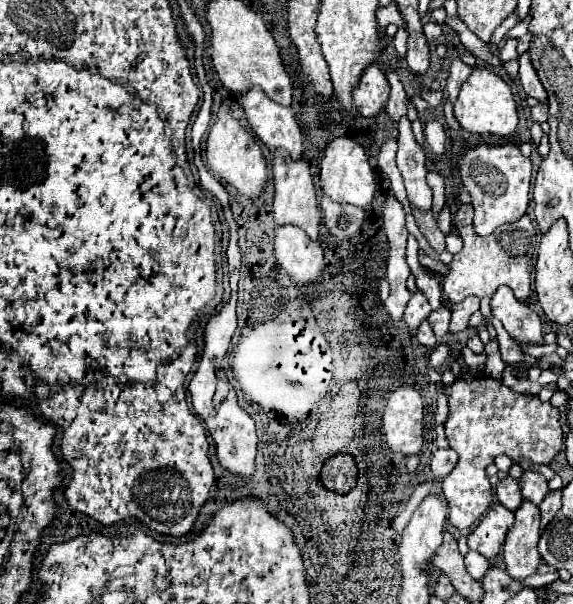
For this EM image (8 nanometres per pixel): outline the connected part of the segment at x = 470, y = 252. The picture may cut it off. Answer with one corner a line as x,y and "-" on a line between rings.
461,205
459,211
457,211
457,217
455,217
455,225
457,225
457,231
459,235
463,237
463,249
453,257
449,269
451,273
447,273
443,277
443,293
445,297
449,297
453,303
457,301
463,301
465,297
491,297
493,291
497,291
499,285
507,285
513,289
515,297
519,301
525,301
531,293
531,277
533,277
533,253
535,253
535,247
539,243
539,235
529,219
529,215
523,215
519,221
515,221
513,225
501,225
497,231
493,231
489,237
481,237
473,231
473,207
471,205

